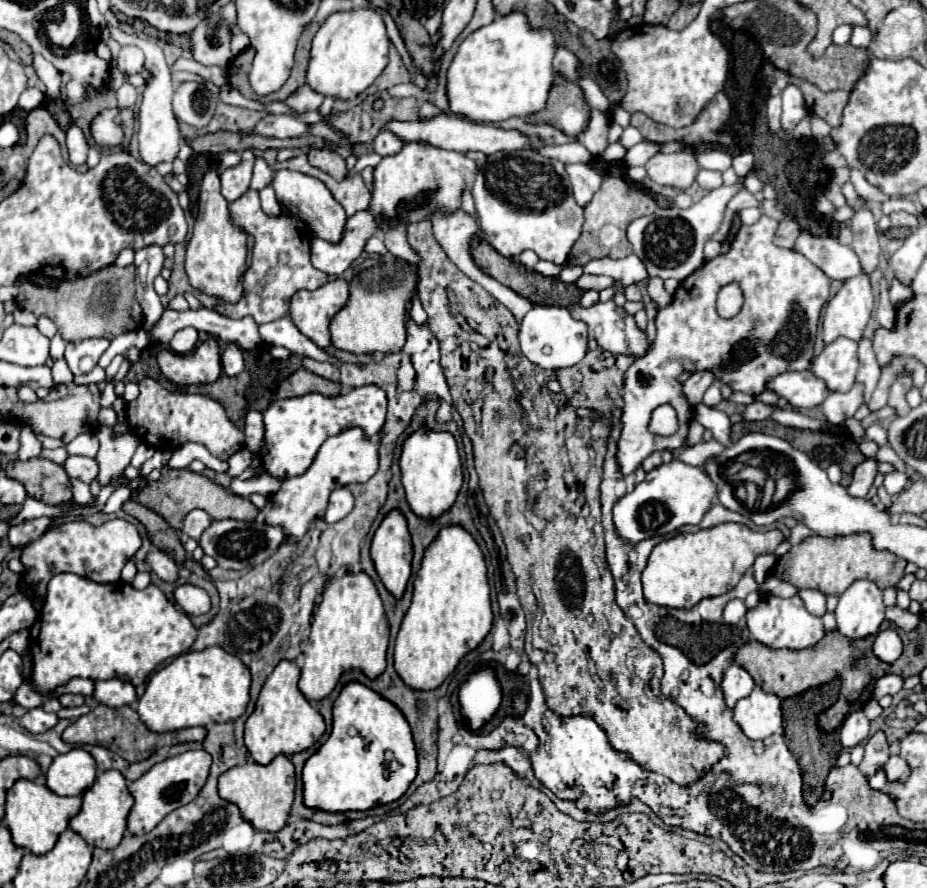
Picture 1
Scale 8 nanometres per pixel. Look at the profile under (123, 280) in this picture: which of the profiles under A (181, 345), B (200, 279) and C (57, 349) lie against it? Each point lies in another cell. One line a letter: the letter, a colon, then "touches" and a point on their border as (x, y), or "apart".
A: apart
B: apart
C: touches (62, 336)

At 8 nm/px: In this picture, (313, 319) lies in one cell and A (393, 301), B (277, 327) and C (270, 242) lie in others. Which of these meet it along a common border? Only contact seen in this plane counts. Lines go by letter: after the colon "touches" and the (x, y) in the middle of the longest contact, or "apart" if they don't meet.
A: touches (337, 312)
B: touches (305, 334)
C: touches (304, 289)

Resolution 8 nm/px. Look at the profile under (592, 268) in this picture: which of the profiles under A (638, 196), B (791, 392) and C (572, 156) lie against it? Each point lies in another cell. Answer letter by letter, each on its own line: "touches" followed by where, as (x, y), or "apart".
A: touches (609, 256)
B: apart
C: apart

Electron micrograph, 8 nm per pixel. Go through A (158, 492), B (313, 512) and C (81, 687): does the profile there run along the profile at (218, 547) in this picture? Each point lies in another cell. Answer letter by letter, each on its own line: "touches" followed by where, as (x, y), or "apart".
A: touches (237, 518)
B: touches (274, 525)
C: apart

